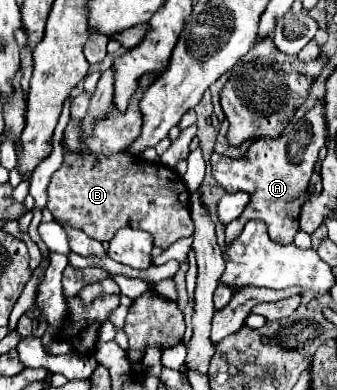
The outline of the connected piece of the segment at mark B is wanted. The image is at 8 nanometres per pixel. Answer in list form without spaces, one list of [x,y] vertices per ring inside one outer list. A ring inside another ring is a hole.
[[[64,155],[62,167],[50,177],[48,205],[60,225],[78,227],[88,237],[108,243],[120,227],[134,227],[154,235],[154,245],[166,249],[180,237],[194,233],[190,191],[182,177],[162,165],[134,159],[134,155]]]

